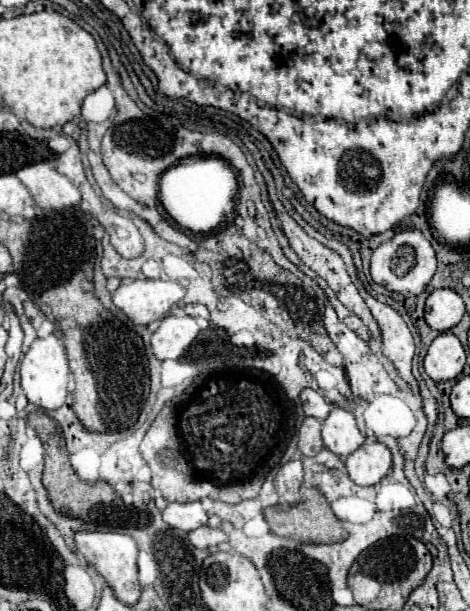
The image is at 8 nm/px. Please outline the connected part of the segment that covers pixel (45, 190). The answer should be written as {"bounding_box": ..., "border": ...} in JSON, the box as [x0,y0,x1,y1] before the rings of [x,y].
{"bounding_box":[17,161,81,209],"border":[[[49,161],[19,169],[17,177],[27,185],[27,189],[31,189],[35,203],[43,209],[65,209],[81,201],[81,191],[75,183],[61,175]]]}

